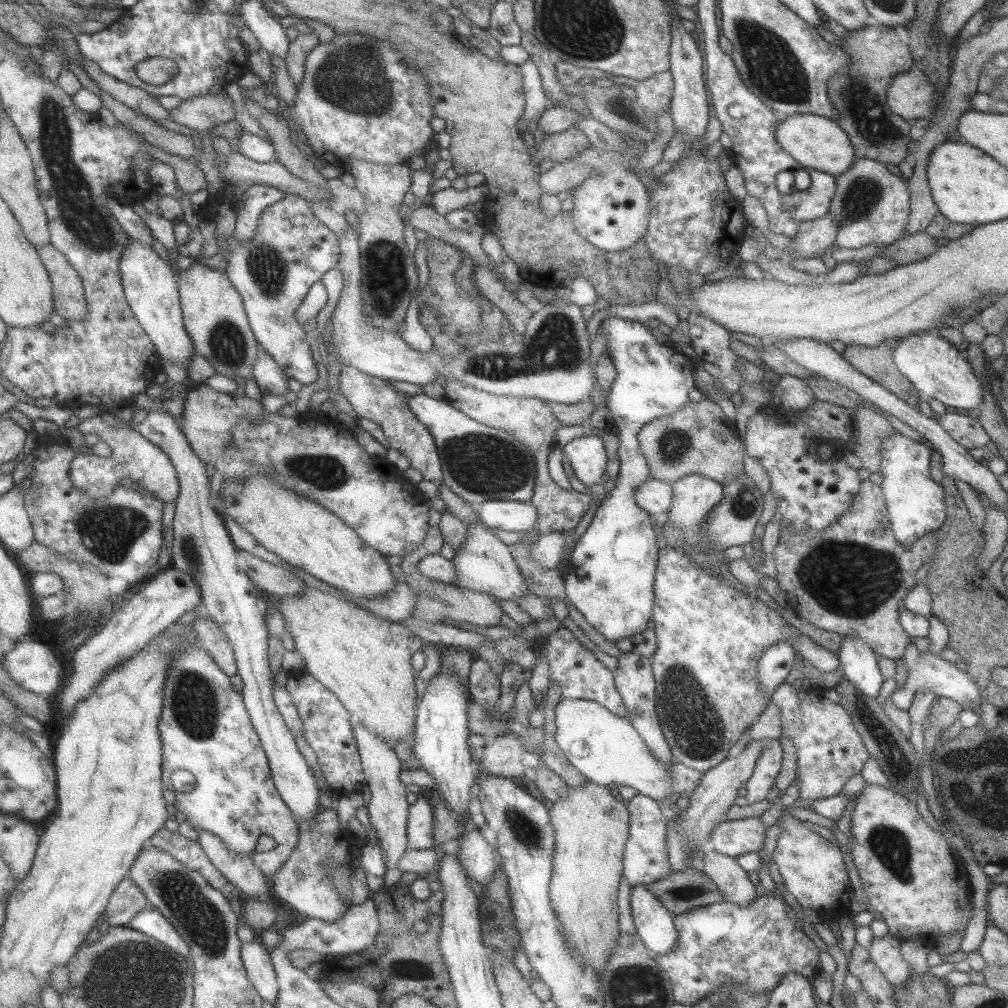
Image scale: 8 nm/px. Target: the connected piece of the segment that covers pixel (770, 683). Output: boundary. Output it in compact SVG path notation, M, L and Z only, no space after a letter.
M785 640L770 645L759 660L758 680L762 694L772 698L782 682L786 682L796 660L795 648Z

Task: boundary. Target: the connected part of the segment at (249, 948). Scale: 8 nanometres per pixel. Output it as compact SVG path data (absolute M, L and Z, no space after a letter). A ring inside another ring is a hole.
M253 941L242 943L241 951L250 982L264 1001L275 1005L279 988L270 949L261 942Z

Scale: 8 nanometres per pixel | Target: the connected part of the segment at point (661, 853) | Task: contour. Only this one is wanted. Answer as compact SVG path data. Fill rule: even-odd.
M640 793L630 799L627 808L630 814L630 828L623 852L623 875L632 887L634 885L649 885L670 872L667 817L661 802Z

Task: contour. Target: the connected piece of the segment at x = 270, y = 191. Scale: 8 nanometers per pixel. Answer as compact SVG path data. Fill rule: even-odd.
M254 184L246 187L237 207L237 219L234 230L236 241L239 244L243 244L246 240L250 240L256 234L256 226L258 226L262 210L266 206L272 206L274 202L280 200L280 197L286 195L278 188L266 186L265 184Z

